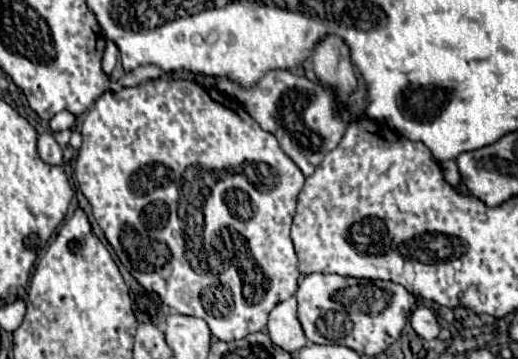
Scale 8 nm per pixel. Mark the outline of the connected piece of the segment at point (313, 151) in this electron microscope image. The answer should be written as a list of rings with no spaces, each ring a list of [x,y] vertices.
[[[272,70],[262,78],[262,82],[258,82],[258,86],[252,86],[250,90],[242,90],[240,86],[234,86],[234,82],[226,82],[224,78],[208,84],[236,98],[264,130],[272,132],[278,138],[284,154],[294,160],[304,176],[314,174],[324,156],[340,144],[342,134],[348,126],[336,116],[336,100],[332,90],[324,88],[320,82],[310,82],[302,76],[286,76],[286,72],[282,70]]]

